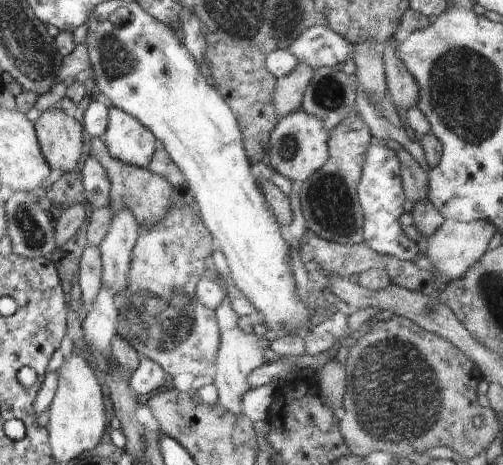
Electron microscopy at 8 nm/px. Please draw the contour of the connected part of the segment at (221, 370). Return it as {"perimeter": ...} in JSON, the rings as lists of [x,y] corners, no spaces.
{"perimeter":[[[227,297],[219,306],[216,313],[216,322],[220,330],[220,346],[216,357],[214,376],[214,384],[219,391],[219,398],[217,400],[219,406],[227,412],[235,415],[240,415],[241,398],[245,392],[251,390],[251,386],[247,384],[247,378],[253,374],[253,370],[257,370],[264,362],[263,350],[270,348],[270,342],[263,336],[257,334],[245,334],[237,324],[238,316],[232,310],[230,299]]]}

